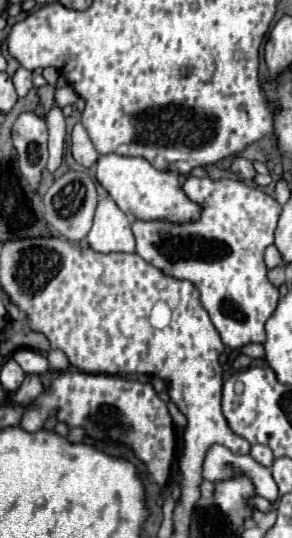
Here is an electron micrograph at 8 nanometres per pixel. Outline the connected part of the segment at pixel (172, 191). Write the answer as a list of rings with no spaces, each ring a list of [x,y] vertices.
[[[107,154],[97,160],[97,180],[117,202],[125,214],[133,214],[137,220],[167,220],[175,224],[193,222],[201,214],[201,206],[187,198],[183,192],[183,182],[187,176],[181,176],[171,170],[155,170],[145,158],[129,158],[119,154]]]

